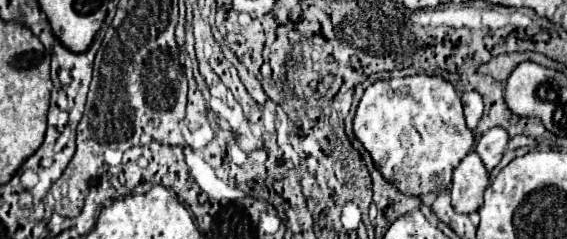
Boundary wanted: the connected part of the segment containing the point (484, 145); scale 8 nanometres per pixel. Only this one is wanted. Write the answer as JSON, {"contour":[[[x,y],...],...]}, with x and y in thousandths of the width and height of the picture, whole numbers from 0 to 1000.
{"contour":[[[868,531],[850,565],[840,640],[850,657],[861,715],[868,715],[882,682],[885,649],[896,623],[896,582],[896,548],[889,548],[885,531]]]}

